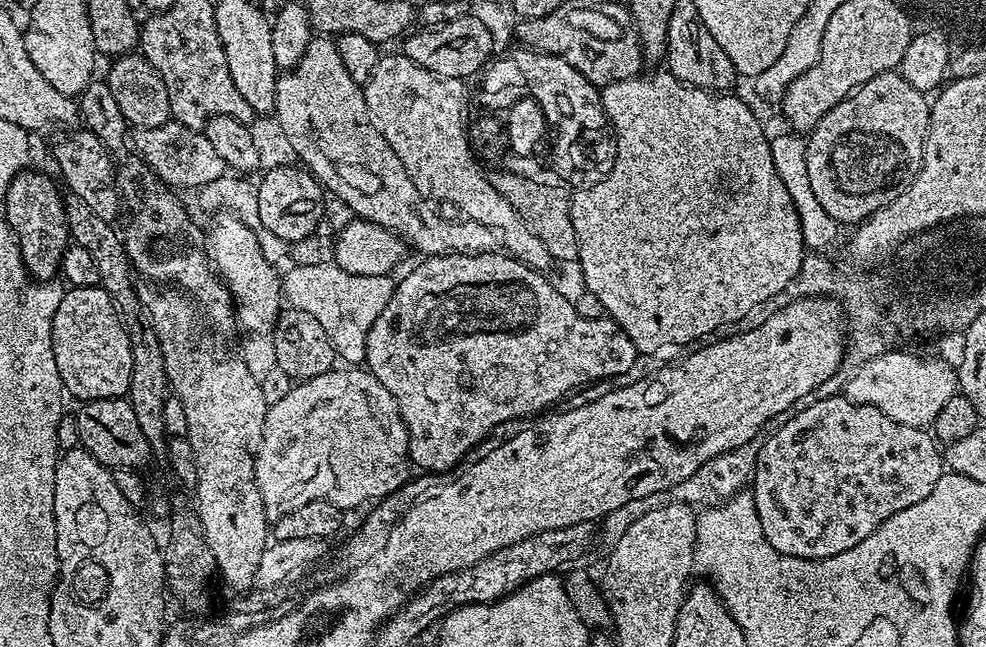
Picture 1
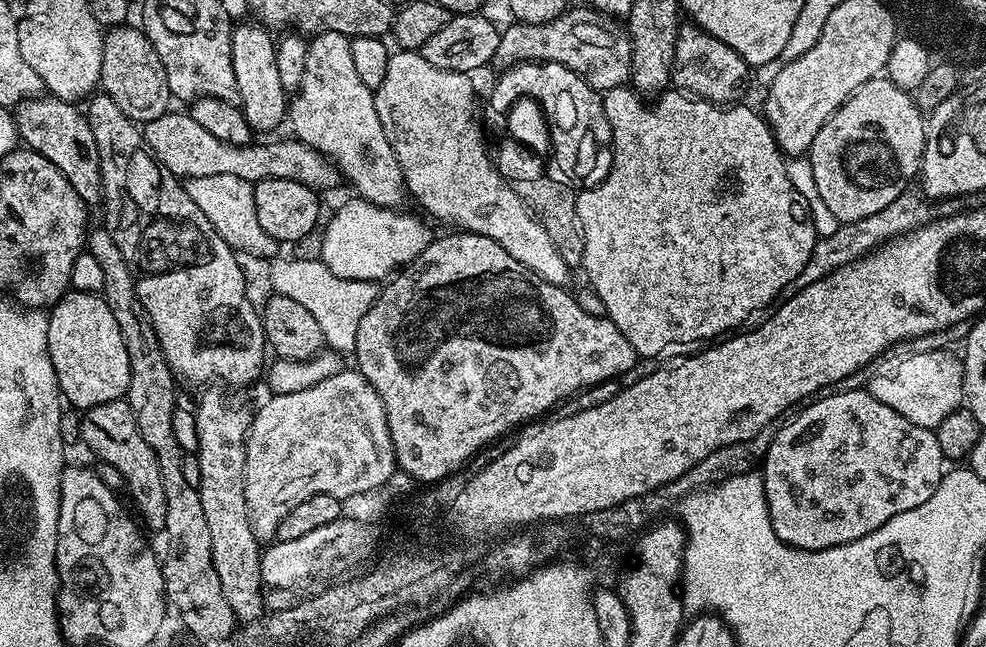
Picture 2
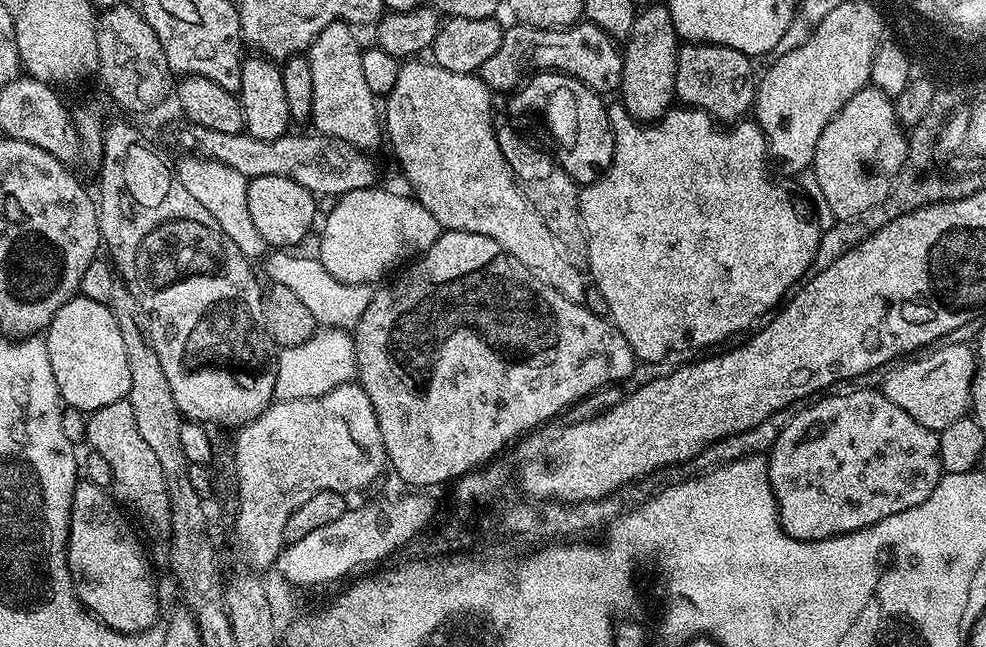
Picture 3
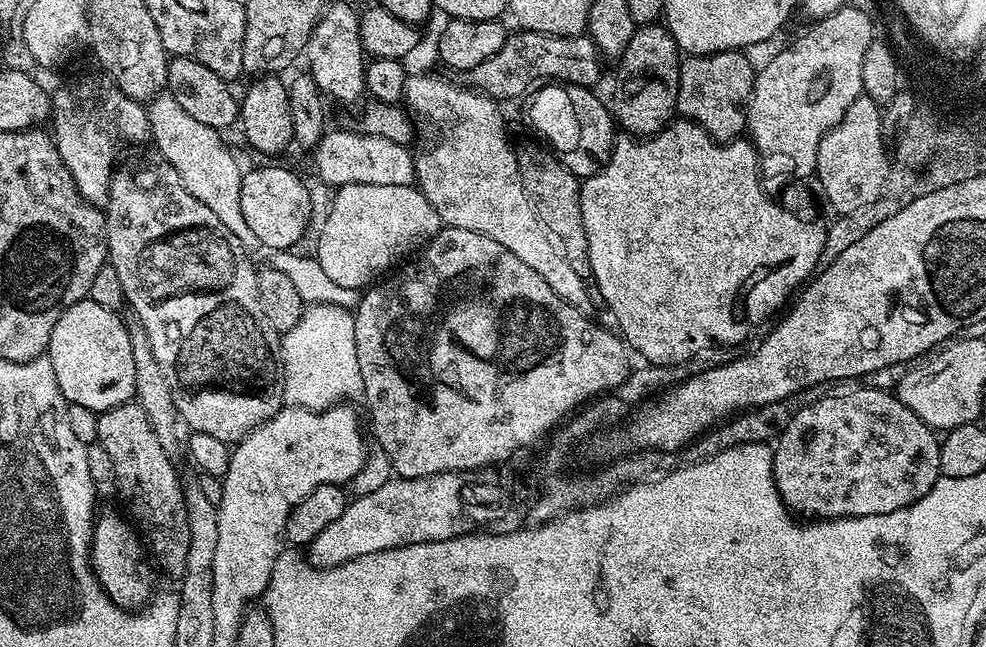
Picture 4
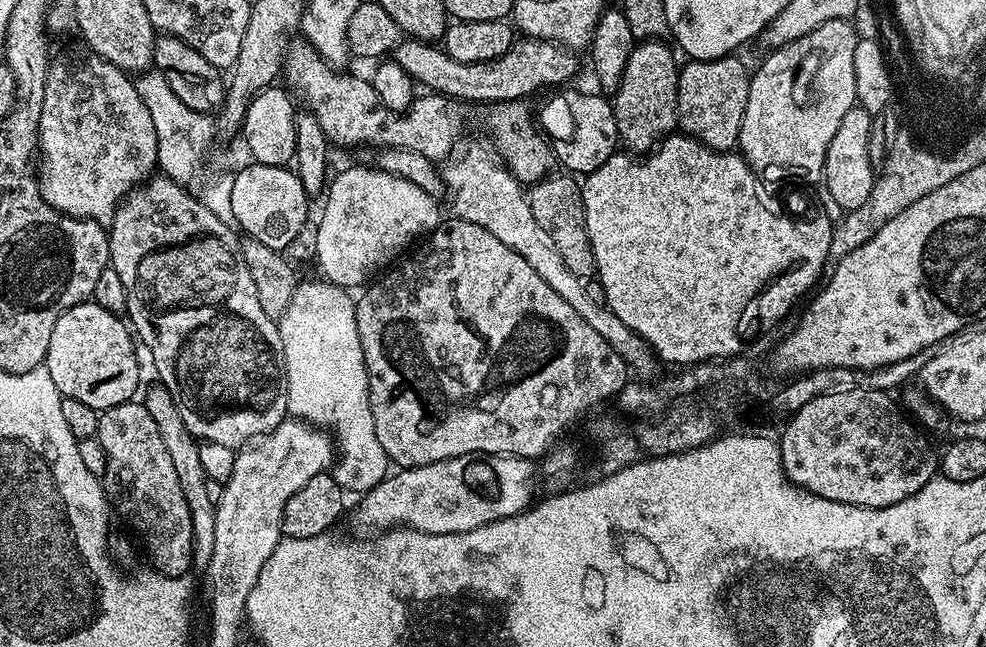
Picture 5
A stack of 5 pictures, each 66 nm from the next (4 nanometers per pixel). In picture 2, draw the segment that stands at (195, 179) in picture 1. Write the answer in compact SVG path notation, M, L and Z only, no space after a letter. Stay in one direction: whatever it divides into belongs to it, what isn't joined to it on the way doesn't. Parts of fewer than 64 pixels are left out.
M169 110L143 125L142 140L156 161L170 175L190 179L210 178L216 175L234 175L246 179L252 185L266 178L286 178L294 182L302 182L302 186L310 186L317 190L332 188L341 183L340 169L329 157L318 150L306 146L300 140L272 140L269 144L231 144L222 142L222 138L214 138L210 130L198 126L187 111Z

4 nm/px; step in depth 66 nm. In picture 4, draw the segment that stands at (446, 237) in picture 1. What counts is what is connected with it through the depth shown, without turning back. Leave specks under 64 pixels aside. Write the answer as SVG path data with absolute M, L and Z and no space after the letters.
M329 3L324 15L314 26L308 39L306 60L310 67L310 75L319 86L325 97L333 96L344 104L352 104L361 95L365 95L364 69L366 53L359 36L360 17L357 10L348 4Z

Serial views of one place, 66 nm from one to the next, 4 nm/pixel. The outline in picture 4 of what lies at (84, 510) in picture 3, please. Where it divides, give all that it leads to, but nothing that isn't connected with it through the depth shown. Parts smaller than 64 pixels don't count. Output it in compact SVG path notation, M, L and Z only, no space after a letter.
M102 512L95 517L92 525L92 543L90 545L92 570L100 582L100 587L107 592L113 604L118 604L125 610L143 609L153 592L152 572L148 569L149 561L146 559L141 537L138 535L137 529L123 515L120 517L115 516L112 512Z

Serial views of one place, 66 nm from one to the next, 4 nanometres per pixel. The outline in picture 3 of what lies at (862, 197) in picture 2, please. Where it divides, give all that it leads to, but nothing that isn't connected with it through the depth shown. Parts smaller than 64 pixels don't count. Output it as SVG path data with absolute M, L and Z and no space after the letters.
M871 86L858 90L842 110L822 130L818 138L818 146L814 150L812 167L810 171L818 178L822 191L826 197L826 203L835 214L837 220L849 220L866 210L877 206L890 194L899 172L907 163L908 139L905 129L899 118L896 117L896 105L893 97L888 96L882 90Z

